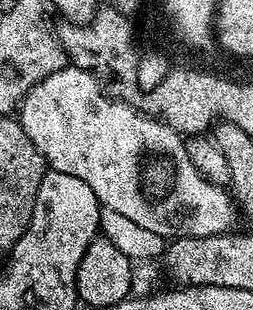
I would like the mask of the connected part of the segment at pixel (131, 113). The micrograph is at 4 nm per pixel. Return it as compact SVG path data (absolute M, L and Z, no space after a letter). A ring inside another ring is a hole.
M66 67L55 71L51 75L47 75L47 79L37 82L31 92L27 96L21 98L19 106L19 120L23 131L27 131L27 135L31 139L31 143L35 143L35 147L43 155L46 166L55 171L63 171L67 175L75 175L79 179L83 179L83 183L87 183L87 187L91 187L91 191L95 191L98 201L110 214L117 214L123 219L130 221L131 225L138 225L146 228L147 231L154 232L166 239L176 239L179 237L210 237L216 233L228 233L234 228L233 213L235 217L235 202L228 192L222 186L212 185L207 179L203 179L203 175L199 175L199 171L195 171L195 167L191 164L191 159L187 159L187 147L185 146L186 138L177 133L170 126L165 125L164 121L158 120L154 116L141 113L137 109L133 109L127 102L115 97L110 97L105 92L100 81L88 73L85 69L76 67Z

